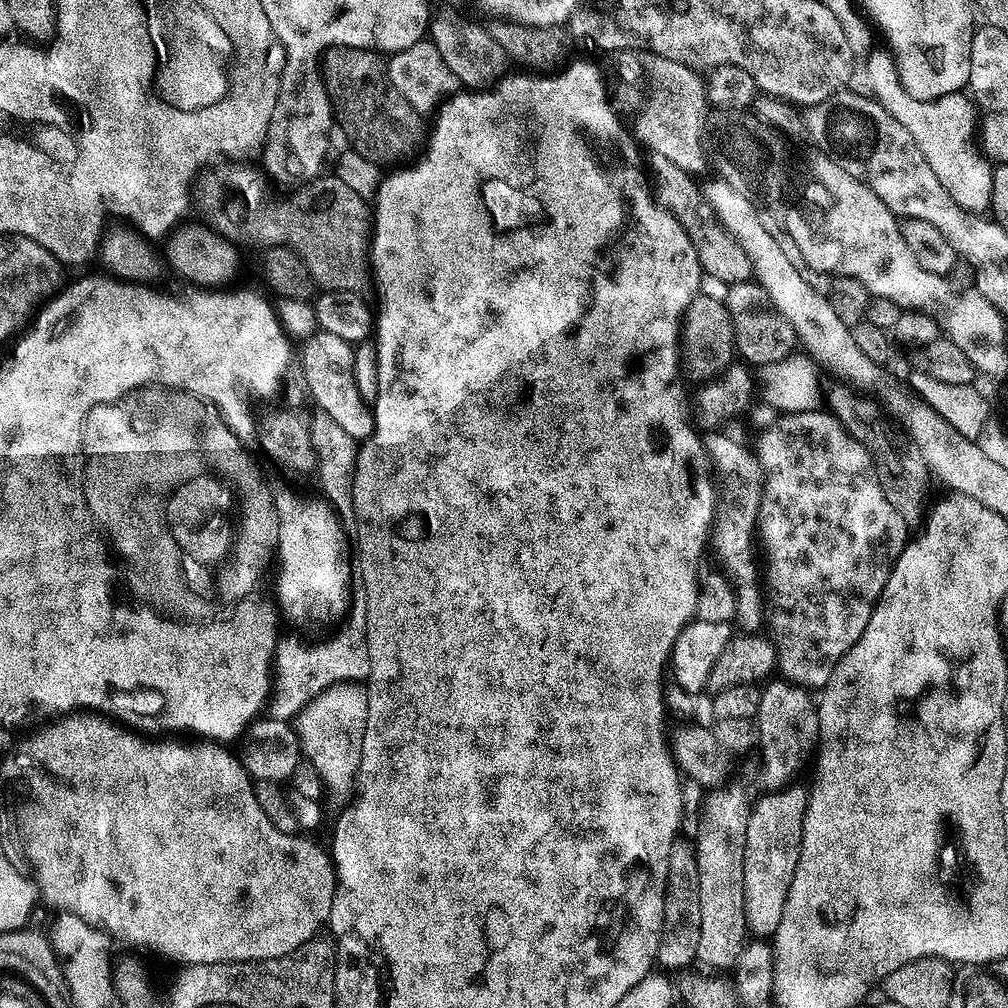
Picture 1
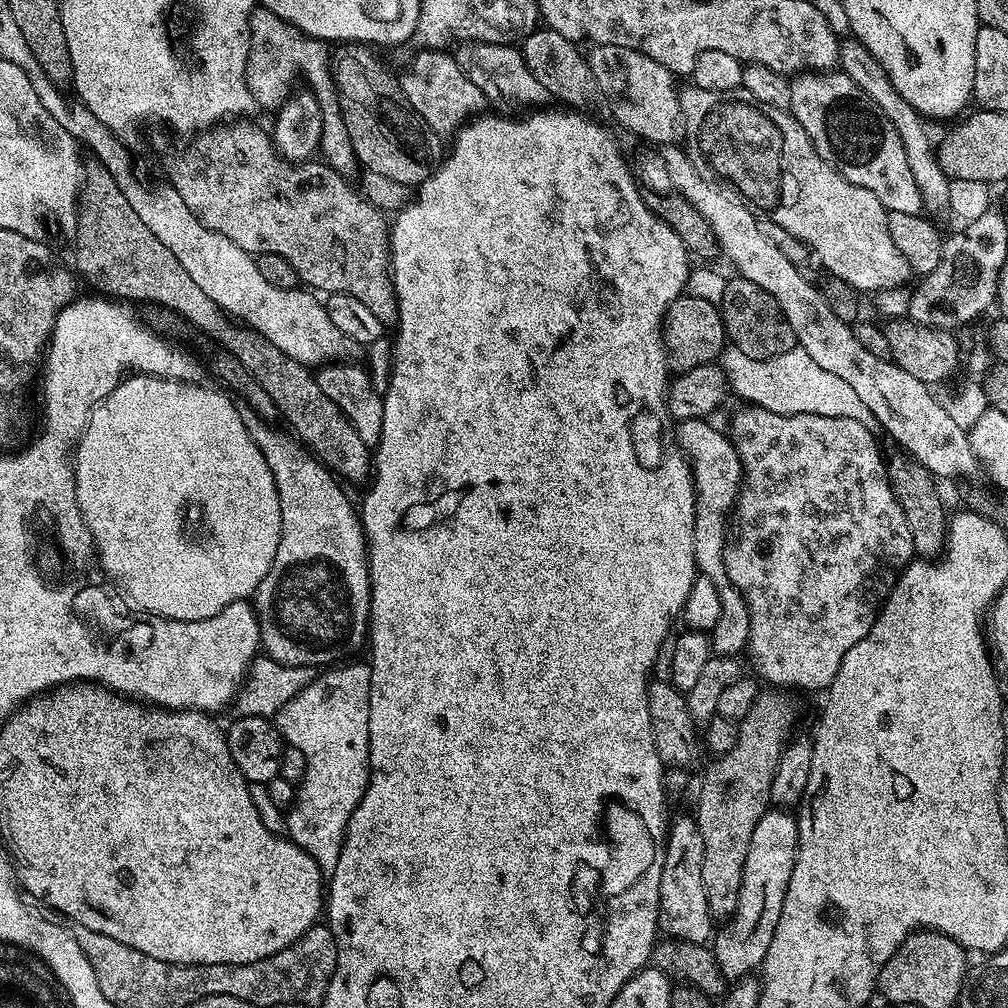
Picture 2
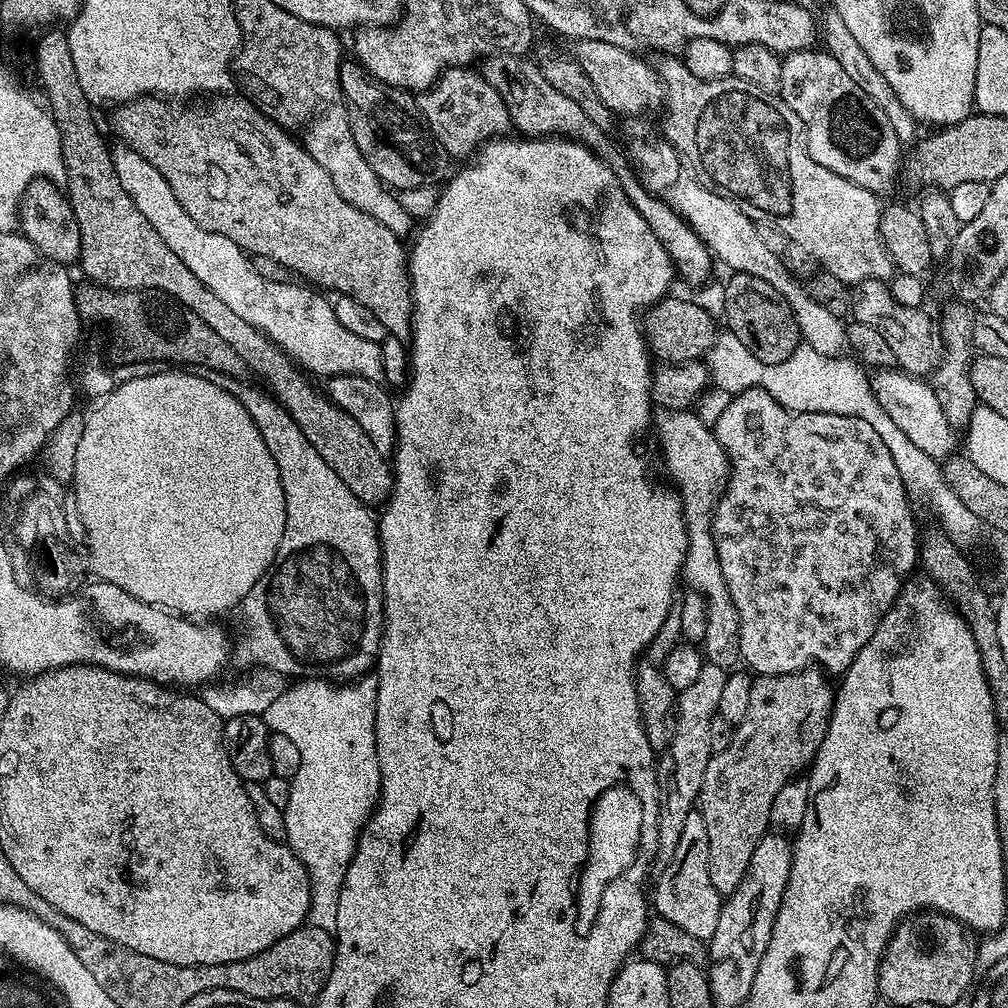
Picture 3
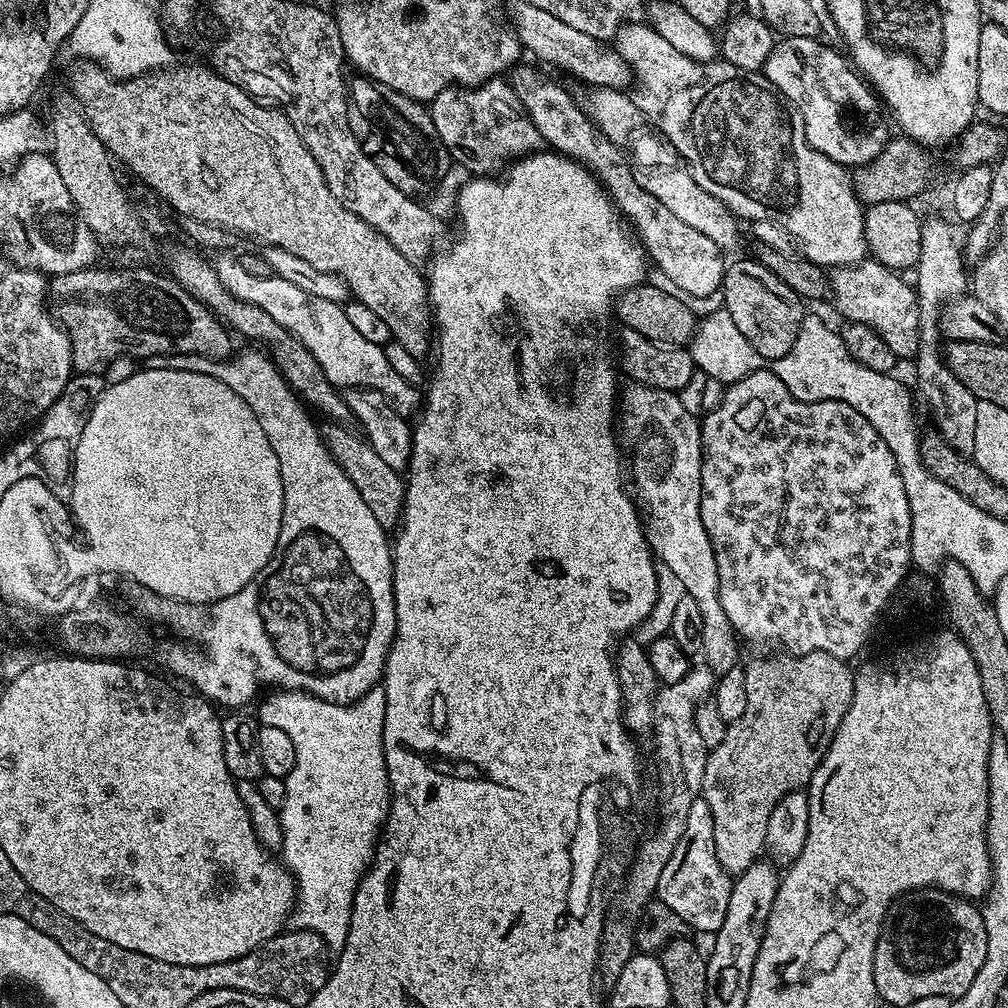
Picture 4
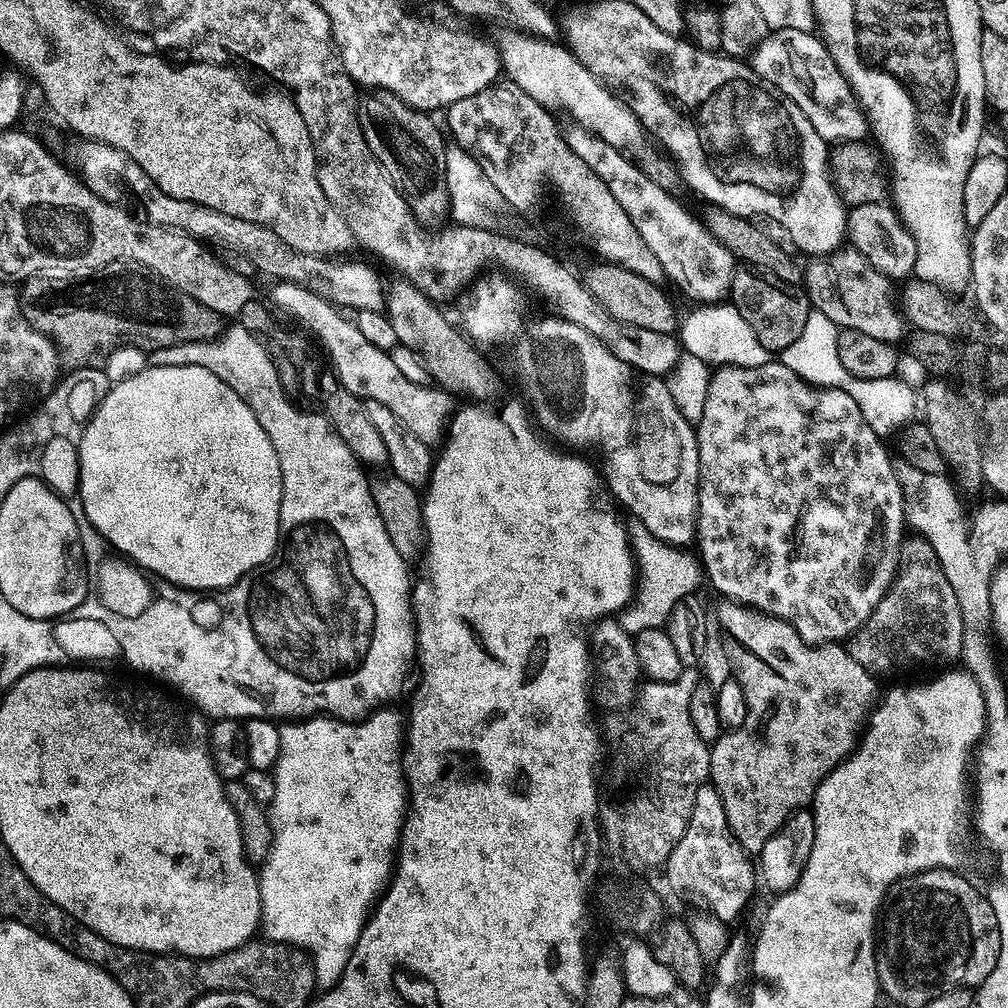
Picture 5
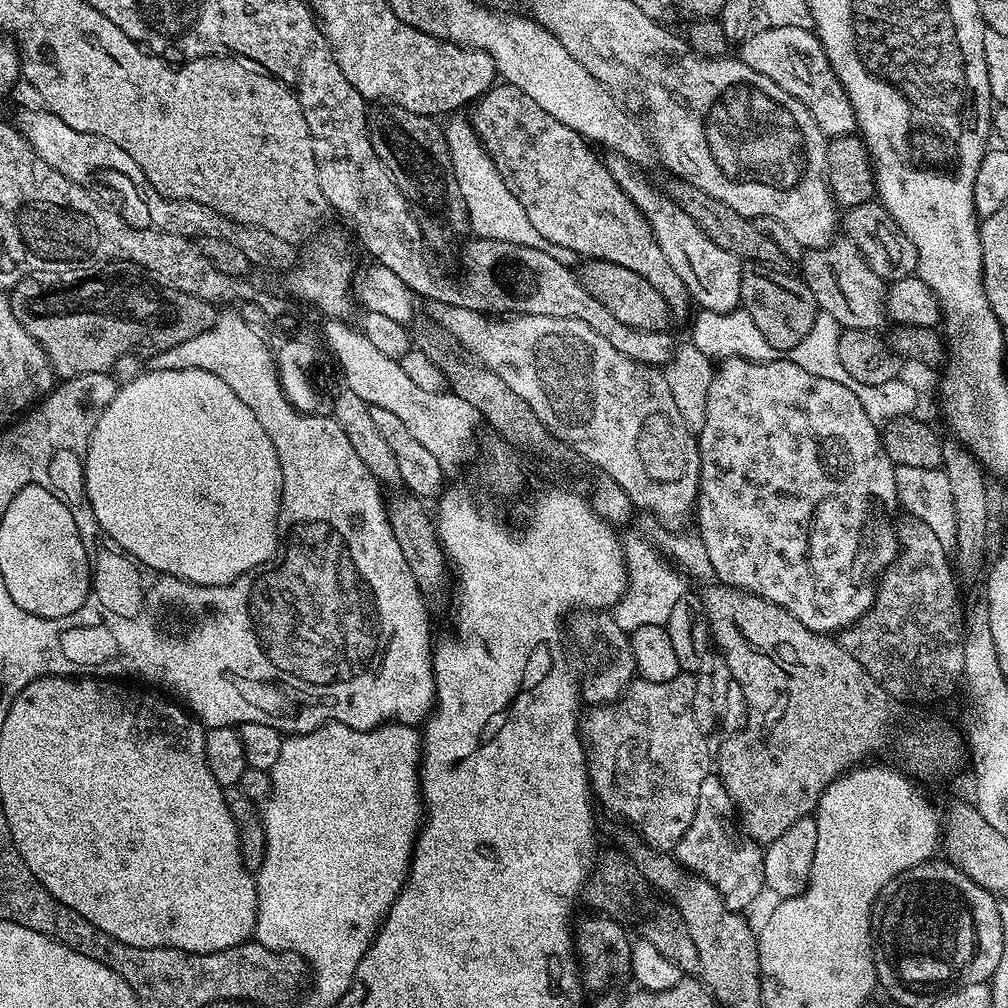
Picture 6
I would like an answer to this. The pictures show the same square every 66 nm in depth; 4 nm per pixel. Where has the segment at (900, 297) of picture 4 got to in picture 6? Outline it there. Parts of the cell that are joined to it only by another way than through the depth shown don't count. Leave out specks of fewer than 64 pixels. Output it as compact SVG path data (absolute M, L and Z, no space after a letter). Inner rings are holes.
M833 242L826 248L813 248L803 253L802 279L804 285L814 294L816 306L820 312L830 314L840 323L841 329L857 328L858 330L880 330L886 324L885 281L881 280L874 270L858 254L854 245L847 242Z

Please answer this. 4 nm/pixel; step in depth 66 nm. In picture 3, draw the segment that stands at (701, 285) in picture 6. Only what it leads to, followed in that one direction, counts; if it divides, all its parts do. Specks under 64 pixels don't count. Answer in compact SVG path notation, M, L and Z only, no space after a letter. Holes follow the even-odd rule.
M489 56L483 61L482 75L494 90L506 102L508 112L512 116L513 125L521 128L523 135L528 138L552 138L559 134L561 137L569 140L579 140L580 143L587 146L595 156L601 158L611 158L610 163L622 190L634 202L638 214L646 218L646 224L650 230L654 230L654 238L666 246L666 254L670 254L672 267L684 280L689 280L692 286L699 286L705 283L713 274L712 264L714 257L708 251L702 238L693 231L691 225L685 217L681 216L672 205L665 203L659 195L647 192L642 185L636 181L637 173L633 165L624 156L612 157L616 148L612 145L612 136L603 132L590 118L586 118L586 113L576 105L566 94L561 94L546 82L546 78L540 73L540 68L536 65L535 59L528 56Z

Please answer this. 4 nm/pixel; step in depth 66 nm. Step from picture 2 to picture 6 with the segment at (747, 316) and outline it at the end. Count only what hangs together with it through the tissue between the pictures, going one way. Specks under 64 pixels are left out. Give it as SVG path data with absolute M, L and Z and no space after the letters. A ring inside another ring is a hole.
M749 263L740 269L740 302L743 311L748 311L748 316L752 319L754 327L760 331L760 336L772 348L777 348L777 353L791 353L794 346L798 346L798 342L802 342L802 338L806 338L806 334L810 332L810 326L814 324L814 318L818 314L816 299L814 294L810 294L810 290L804 285L803 279L799 275L792 276L788 272L776 272L768 267L767 264Z

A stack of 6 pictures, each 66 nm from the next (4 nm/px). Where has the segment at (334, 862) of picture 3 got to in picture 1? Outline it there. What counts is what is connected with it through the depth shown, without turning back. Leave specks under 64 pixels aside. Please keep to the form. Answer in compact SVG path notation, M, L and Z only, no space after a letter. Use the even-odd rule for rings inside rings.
M349 682L322 690L322 694L314 697L294 717L294 729L303 759L314 766L321 785L332 796L347 797L357 785L356 771L360 765L367 713L368 693L365 685Z

